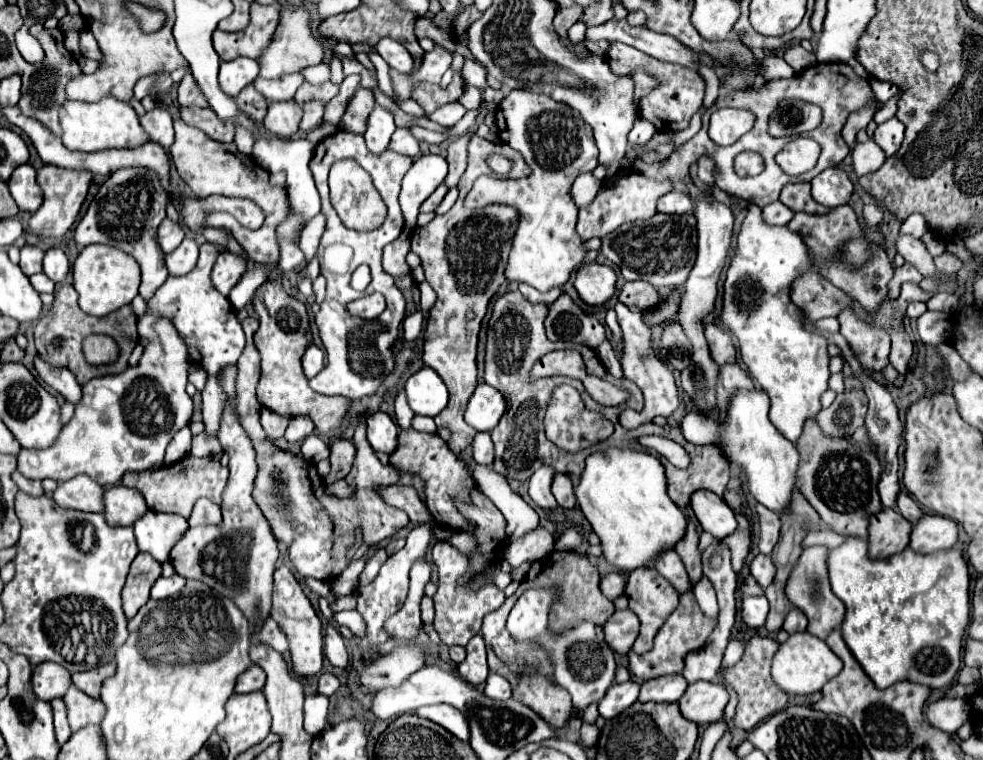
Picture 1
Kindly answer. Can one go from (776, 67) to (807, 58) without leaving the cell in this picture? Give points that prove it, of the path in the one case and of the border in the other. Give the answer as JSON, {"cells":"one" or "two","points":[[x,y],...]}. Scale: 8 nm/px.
{"cells":"two","points":[[781,53],[783,59],[793,68],[793,71],[795,71],[796,74]]}

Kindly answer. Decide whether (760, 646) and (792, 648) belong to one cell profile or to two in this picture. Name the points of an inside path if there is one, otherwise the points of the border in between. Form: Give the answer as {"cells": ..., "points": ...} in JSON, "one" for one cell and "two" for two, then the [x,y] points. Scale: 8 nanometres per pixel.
{"cells":"two","points":[[780,645],[779,650],[773,655],[770,674],[775,685],[780,687],[785,693],[788,693],[792,698]]}

